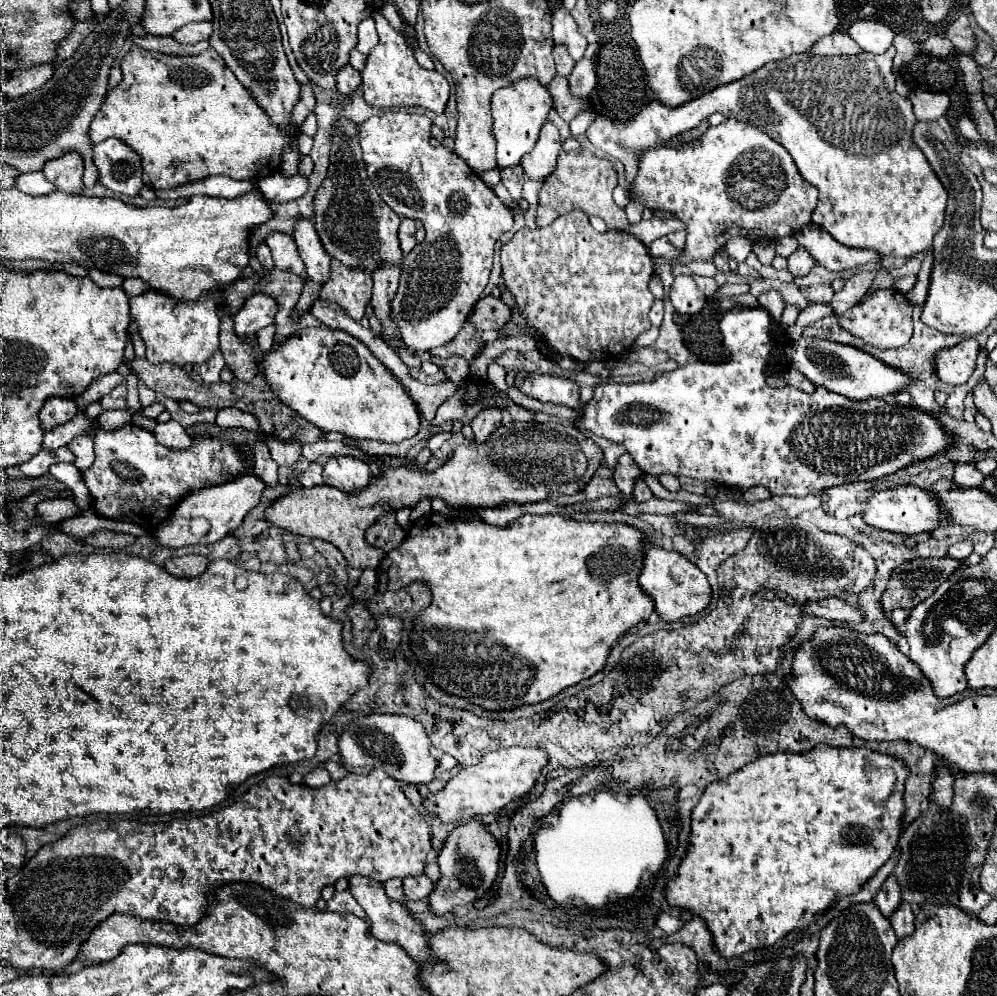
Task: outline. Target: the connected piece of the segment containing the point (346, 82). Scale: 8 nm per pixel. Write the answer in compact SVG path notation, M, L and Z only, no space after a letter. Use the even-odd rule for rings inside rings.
M350 64L344 66L344 70L340 70L338 74L338 92L346 94L346 98L352 98L354 92L358 92L360 88L360 72L356 72Z

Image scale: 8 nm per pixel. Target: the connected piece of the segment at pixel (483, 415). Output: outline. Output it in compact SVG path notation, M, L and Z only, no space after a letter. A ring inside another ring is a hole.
M488 406L482 412L476 414L476 418L470 422L474 430L474 442L486 440L502 422L502 408L500 406Z

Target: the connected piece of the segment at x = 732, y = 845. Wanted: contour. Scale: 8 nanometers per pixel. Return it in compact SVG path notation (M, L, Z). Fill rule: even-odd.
M828 744L816 746L812 752L806 754L790 754L790 752L778 752L778 754L766 754L760 760L754 760L752 764L746 764L736 774L712 782L700 802L692 810L692 830L690 830L690 842L688 850L678 866L678 872L674 878L668 880L664 888L664 896L670 906L676 906L680 910L690 910L692 916L702 916L706 920L708 930L712 932L712 940L720 956L724 958L736 958L748 950L756 948L768 948L780 938L784 938L788 932L796 928L806 928L816 920L816 914L830 908L838 898L856 894L860 886L876 874L876 870L890 858L894 852L896 840L900 836L902 828L902 814L904 814L904 780L908 778L908 768L902 760L896 760L888 754L880 754L876 750L864 748L834 748Z

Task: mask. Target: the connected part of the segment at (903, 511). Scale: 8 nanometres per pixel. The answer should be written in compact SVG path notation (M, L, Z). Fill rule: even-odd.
M918 486L884 488L866 500L866 510L862 512L862 518L868 526L886 530L886 532L896 532L902 536L914 536L938 526L946 526L944 516L946 512L938 506L938 502L930 498L924 488L918 488Z

